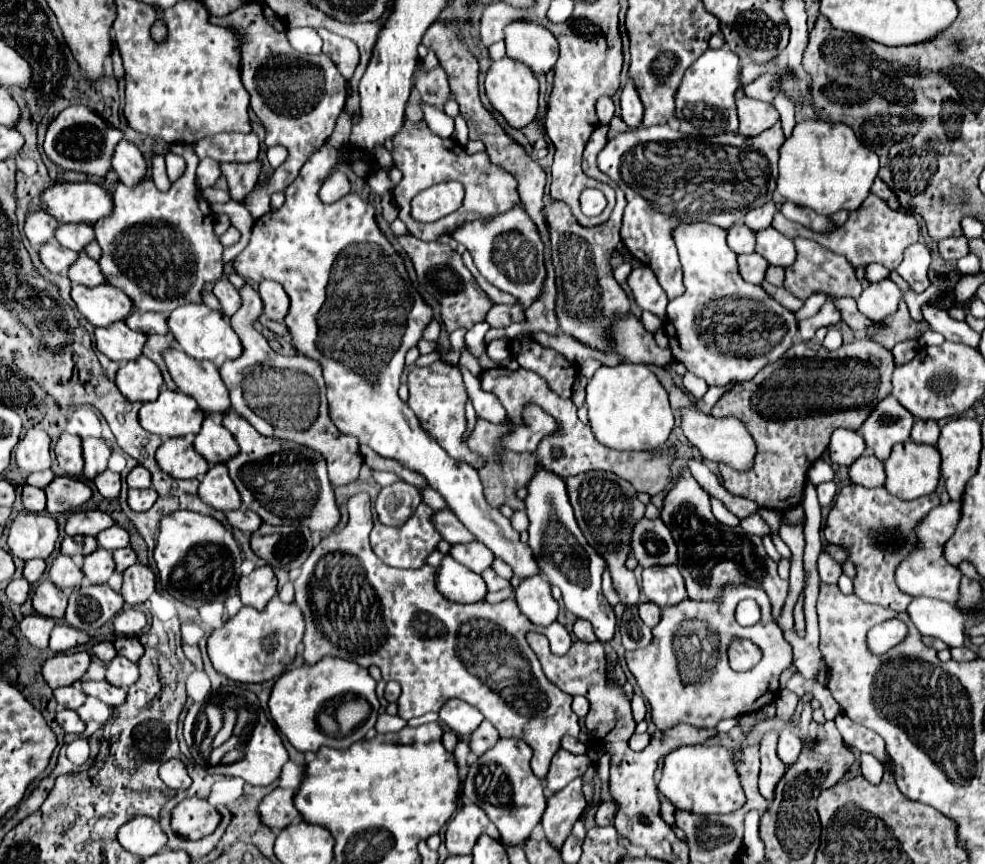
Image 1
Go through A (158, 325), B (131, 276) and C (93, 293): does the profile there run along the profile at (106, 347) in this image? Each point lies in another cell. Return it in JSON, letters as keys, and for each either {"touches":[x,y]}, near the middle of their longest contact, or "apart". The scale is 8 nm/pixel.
{"A":{"touches":[134,330]},"B":"apart","C":{"touches":[110,324]}}

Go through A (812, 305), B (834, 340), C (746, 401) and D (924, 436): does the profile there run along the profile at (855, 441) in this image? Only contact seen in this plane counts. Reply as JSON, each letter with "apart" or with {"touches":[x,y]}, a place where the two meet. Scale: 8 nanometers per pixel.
{"A":"apart","B":"apart","C":{"touches":[838,428]},"D":"apart"}

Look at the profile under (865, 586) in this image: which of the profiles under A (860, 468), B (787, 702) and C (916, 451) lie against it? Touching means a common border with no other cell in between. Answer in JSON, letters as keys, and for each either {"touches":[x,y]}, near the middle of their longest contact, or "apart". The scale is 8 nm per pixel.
{"A":{"touches":[865,486]},"B":"apart","C":{"touches":[906,499]}}

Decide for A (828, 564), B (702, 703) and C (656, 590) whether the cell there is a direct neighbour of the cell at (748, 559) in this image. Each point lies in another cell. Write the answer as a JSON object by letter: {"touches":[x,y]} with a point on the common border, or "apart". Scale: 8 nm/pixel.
{"A":"apart","B":{"touches":[746,585]},"C":{"touches":[683,579]}}

